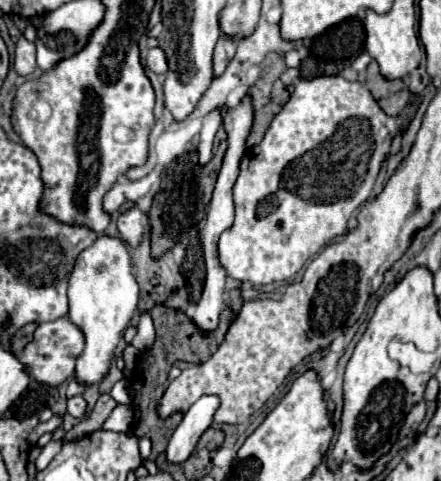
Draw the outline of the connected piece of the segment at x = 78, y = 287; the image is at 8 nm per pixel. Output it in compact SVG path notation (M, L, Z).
M100 235L92 247L84 249L78 255L68 279L68 301L70 301L68 317L72 319L72 323L80 327L80 331L84 331L86 341L86 347L76 361L78 381L96 385L108 373L114 349L136 311L138 297L140 287L132 271L130 253L122 243L122 239Z

